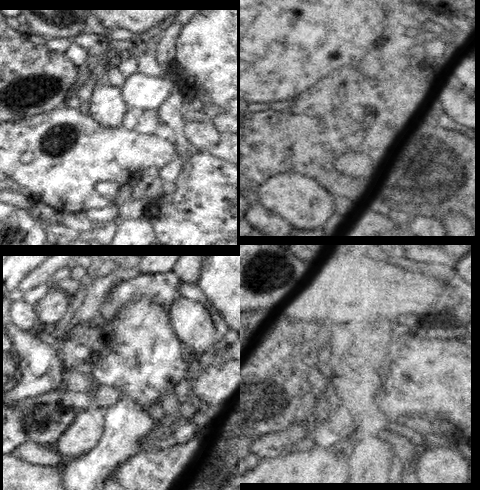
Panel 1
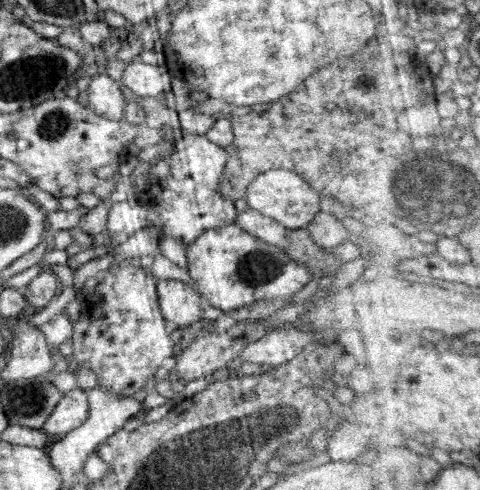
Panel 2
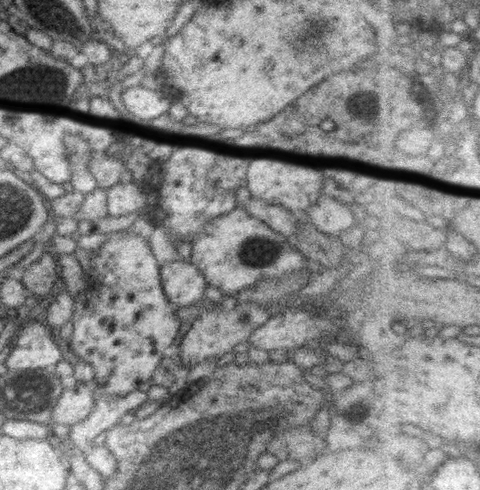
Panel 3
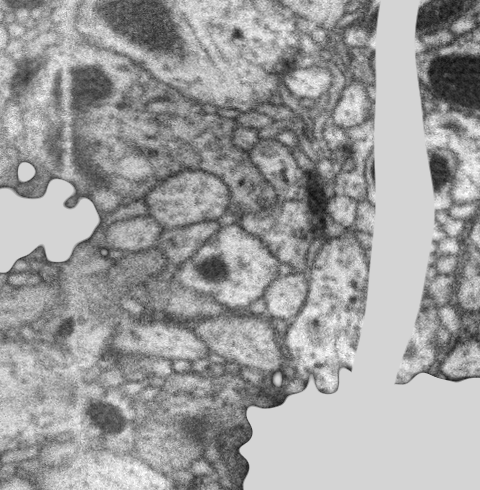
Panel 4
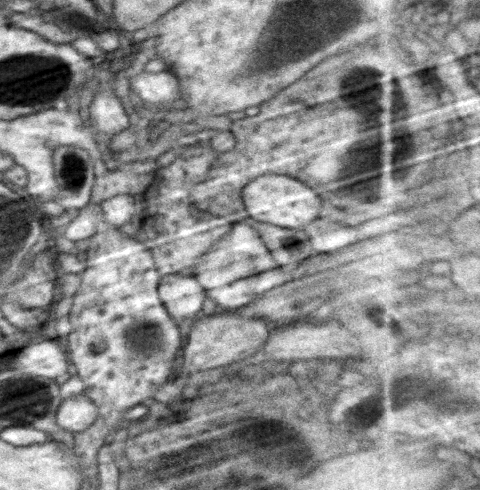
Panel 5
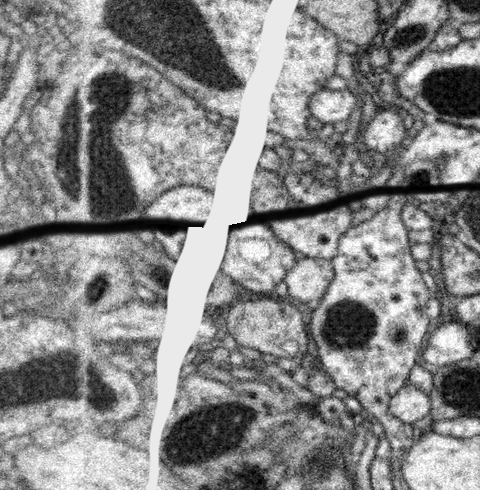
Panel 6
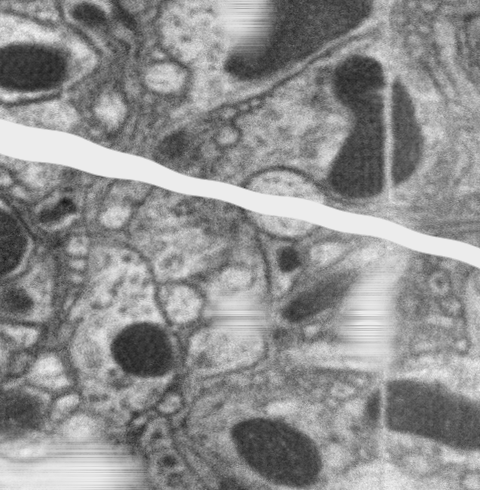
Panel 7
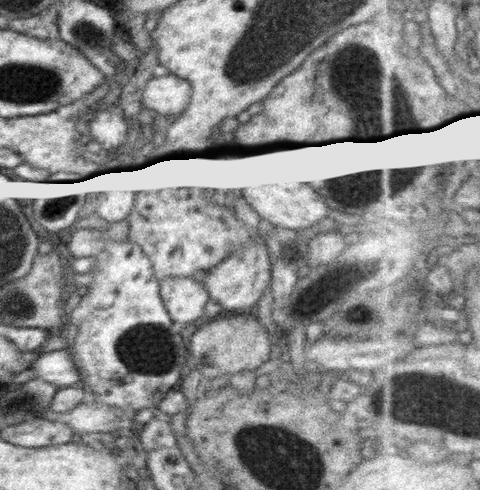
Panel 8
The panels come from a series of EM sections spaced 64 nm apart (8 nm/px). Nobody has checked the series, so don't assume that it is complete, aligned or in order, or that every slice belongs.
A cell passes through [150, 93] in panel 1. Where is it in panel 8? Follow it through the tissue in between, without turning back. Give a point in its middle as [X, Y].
[170, 96]

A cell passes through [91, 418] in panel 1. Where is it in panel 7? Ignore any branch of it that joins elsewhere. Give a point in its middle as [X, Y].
[83, 427]

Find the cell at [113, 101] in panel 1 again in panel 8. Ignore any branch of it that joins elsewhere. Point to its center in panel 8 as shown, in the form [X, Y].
[111, 133]

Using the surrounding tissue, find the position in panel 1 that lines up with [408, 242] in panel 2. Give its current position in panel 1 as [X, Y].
[383, 219]

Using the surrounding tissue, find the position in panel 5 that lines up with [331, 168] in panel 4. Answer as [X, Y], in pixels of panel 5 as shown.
[132, 170]

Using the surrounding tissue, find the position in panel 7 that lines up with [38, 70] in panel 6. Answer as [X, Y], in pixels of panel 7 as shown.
[436, 51]

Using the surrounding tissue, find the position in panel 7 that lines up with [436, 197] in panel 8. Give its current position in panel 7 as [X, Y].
[438, 185]

